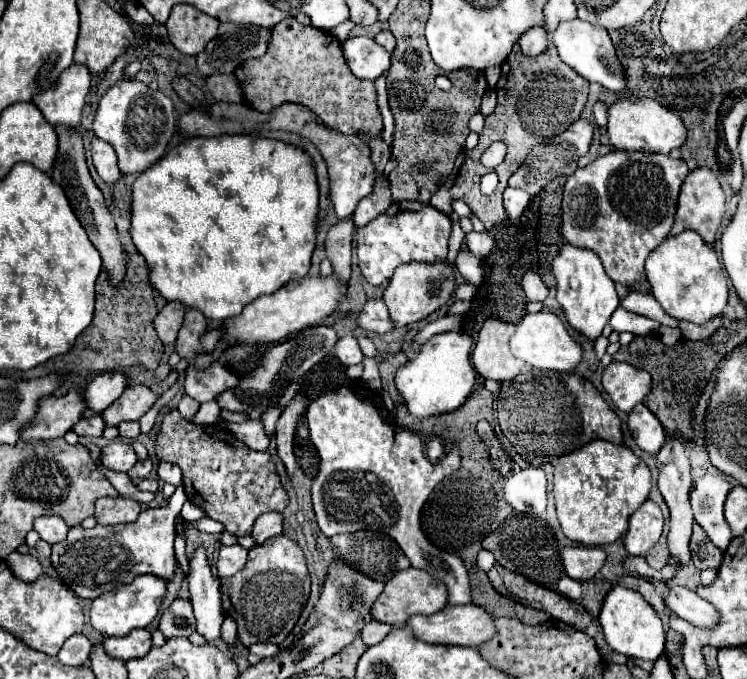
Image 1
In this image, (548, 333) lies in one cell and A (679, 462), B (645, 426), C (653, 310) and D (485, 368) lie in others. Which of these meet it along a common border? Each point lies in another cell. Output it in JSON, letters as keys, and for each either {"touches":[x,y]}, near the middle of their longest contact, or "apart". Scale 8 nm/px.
{"A":"apart","B":"apart","C":"apart","D":{"touches":[513,354]}}

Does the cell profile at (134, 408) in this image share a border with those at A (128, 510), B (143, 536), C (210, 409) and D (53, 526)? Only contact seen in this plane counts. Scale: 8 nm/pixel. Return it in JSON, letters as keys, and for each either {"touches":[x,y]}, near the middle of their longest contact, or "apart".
{"A":"apart","B":"apart","C":"apart","D":"apart"}

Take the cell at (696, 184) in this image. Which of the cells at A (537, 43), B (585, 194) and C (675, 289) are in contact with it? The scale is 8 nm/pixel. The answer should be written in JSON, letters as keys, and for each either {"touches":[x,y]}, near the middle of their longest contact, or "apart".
{"A":"apart","B":{"touches":[676,204]},"C":{"touches":[693,231]}}

